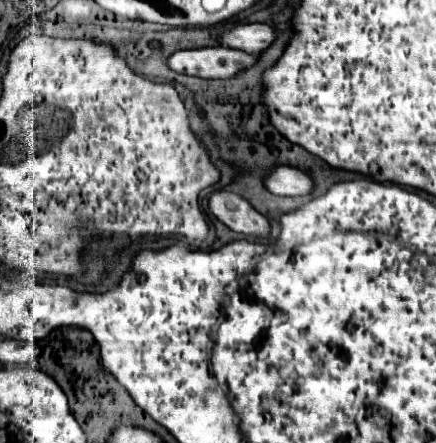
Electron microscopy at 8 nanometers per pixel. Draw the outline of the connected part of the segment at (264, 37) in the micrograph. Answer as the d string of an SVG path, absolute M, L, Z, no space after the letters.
M250 23L238 25L220 35L220 43L246 51L246 53L262 53L276 41L276 29L266 23Z

